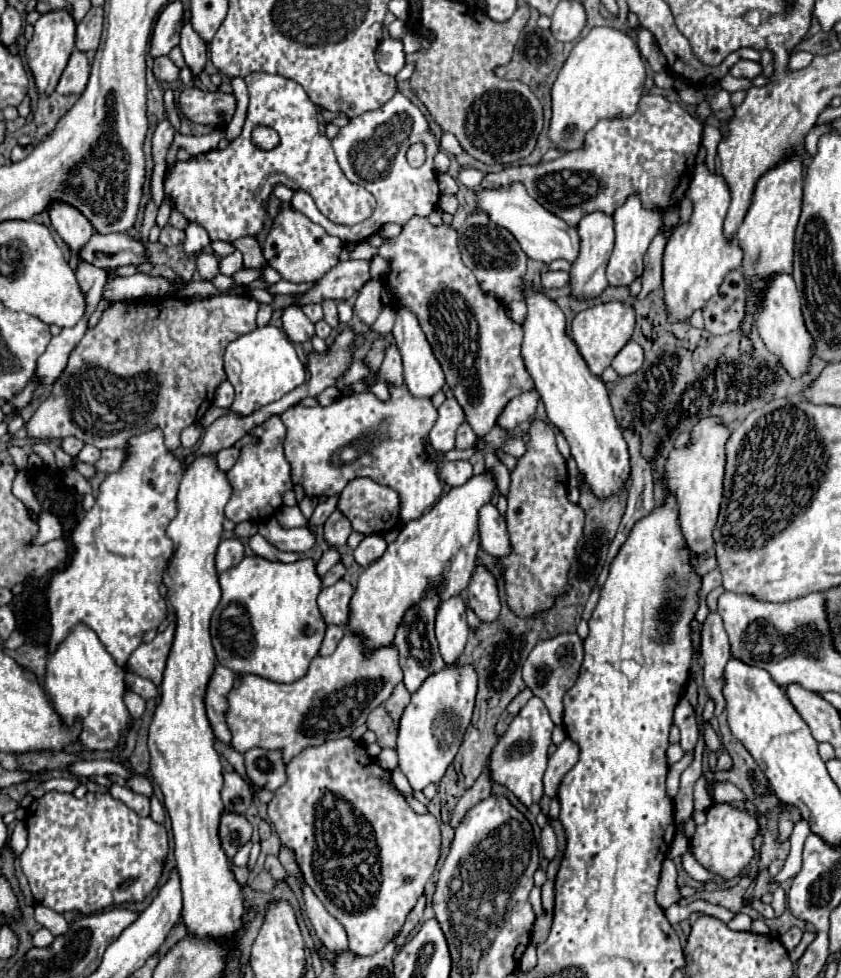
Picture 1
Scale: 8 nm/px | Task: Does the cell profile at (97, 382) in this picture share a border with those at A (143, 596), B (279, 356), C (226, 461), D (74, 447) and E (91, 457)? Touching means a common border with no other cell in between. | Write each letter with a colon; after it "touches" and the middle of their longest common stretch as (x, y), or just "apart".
A: touches (148, 430)
B: touches (228, 344)
C: apart
D: touches (74, 437)
E: touches (94, 446)

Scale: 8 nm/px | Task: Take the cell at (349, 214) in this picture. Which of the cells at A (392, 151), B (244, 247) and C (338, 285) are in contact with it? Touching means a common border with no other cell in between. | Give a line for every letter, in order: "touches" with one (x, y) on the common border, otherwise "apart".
A: touches (350, 181)
B: touches (243, 236)
C: apart

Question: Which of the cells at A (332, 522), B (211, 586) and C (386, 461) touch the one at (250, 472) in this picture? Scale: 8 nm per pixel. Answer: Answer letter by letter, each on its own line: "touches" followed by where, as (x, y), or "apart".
A: apart
B: touches (230, 496)
C: touches (283, 451)

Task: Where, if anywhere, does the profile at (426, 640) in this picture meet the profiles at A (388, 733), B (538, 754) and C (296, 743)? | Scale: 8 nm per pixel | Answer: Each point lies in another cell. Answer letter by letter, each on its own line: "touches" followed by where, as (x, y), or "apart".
A: touches (406, 688)
B: apart
C: touches (398, 661)

